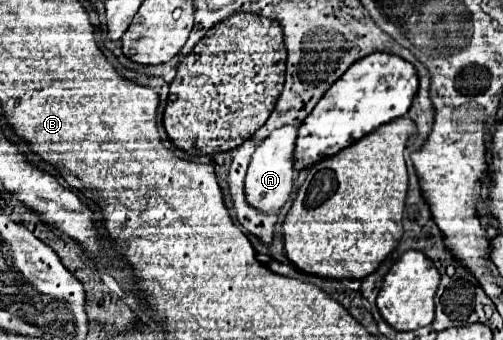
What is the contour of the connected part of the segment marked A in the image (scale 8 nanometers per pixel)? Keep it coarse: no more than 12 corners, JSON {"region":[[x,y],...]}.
{"region":[[280,127],[254,151],[246,201],[280,211],[294,187],[298,127]]}

